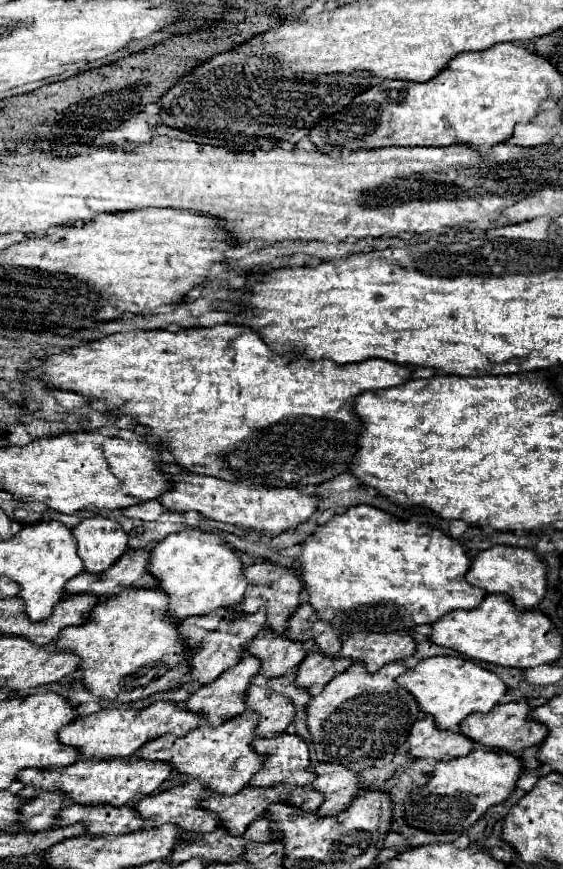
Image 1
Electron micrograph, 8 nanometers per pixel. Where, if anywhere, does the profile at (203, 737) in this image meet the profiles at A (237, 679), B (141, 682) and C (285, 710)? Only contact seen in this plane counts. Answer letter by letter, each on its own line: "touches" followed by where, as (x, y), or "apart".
A: touches (225, 721)
B: apart
C: touches (257, 721)

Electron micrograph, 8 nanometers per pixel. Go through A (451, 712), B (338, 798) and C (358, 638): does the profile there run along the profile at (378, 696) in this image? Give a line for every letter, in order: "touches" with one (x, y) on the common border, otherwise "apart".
A: touches (412, 695)
B: touches (338, 764)
C: touches (364, 665)

